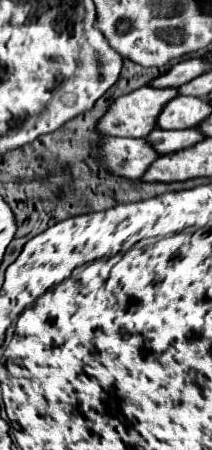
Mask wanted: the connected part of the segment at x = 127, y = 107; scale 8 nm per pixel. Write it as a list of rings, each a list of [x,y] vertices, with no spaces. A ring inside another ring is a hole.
[[[149,86],[125,94],[117,98],[101,122],[97,122],[97,134],[145,138],[155,128],[159,112],[173,96],[177,96],[175,88],[157,90]]]

